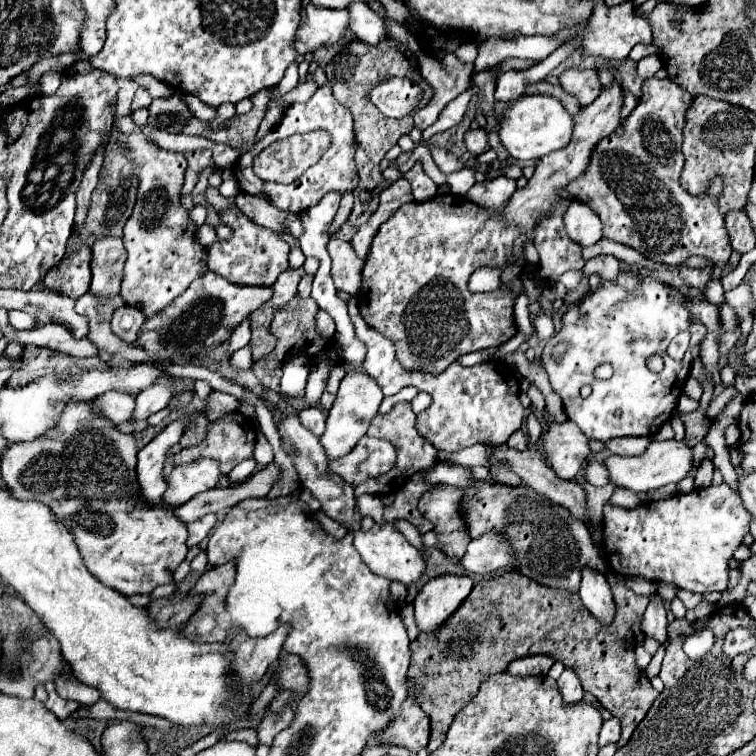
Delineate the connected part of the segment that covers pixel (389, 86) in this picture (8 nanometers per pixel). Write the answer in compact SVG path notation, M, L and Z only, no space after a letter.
M402 77L384 79L370 93L370 101L374 105L382 105L382 113L388 113L388 117L404 117L412 113L420 97L422 97L420 87L414 85L410 79Z

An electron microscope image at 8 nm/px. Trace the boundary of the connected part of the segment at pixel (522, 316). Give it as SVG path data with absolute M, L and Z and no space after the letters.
M522 291L516 299L516 305L514 305L514 319L516 319L518 329L522 329L528 339L532 335L532 321L530 321L530 313L528 313L526 305L528 305L528 295L526 295L526 291Z

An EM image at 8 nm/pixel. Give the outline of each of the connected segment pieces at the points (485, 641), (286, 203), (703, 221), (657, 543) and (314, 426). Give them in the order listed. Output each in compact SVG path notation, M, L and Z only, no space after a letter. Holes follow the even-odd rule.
M508 571L476 583L462 607L458 607L458 611L438 627L438 631L420 633L418 639L410 643L412 661L408 681L416 687L414 695L422 711L430 715L428 751L442 745L452 719L476 695L478 685L486 677L504 671L510 661L528 655L550 655L554 661L562 661L566 667L572 667L578 673L584 691L592 693L604 709L620 719L622 732L617 745L618 748L623 747L636 725L648 713L658 691L650 685L648 677L646 683L642 683L642 671L634 659L636 639L632 627L640 623L648 597L634 595L626 589L624 577L614 571L606 577L616 603L612 623L594 619L590 611L582 607L576 593L552 589L530 581L516 571Z
M322 85L318 87L318 91L312 95L312 99L304 105L296 103L290 105L282 117L282 121L278 123L278 127L274 131L270 131L266 137L262 137L254 149L250 149L248 153L244 153L240 157L240 161L236 163L234 171L236 177L240 181L240 189L248 195L256 195L256 197L264 197L268 199L274 207L282 209L282 211L290 211L290 213L300 213L312 205L316 205L324 193L328 191L348 191L348 189L356 189L358 187L358 173L356 173L356 165L354 165L354 149L356 149L356 139L352 133L352 113L340 105L334 95L332 95L332 87L330 85ZM312 127L328 127L328 133L332 135L332 145L330 145L330 153L324 153L322 159L310 167L300 179L296 179L290 185L280 185L280 183L270 183L270 181L262 181L254 171L252 171L252 161L254 157L266 149L270 143L284 139L288 135L294 133L308 133L312 131Z
M648 77L642 85L642 97L634 111L618 125L614 135L608 135L602 143L598 143L598 147L594 147L586 171L578 175L578 179L570 181L566 189L576 201L582 201L594 209L602 221L602 235L614 243L628 245L644 257L666 263L667 266L679 265L691 256L702 255L714 261L714 265L724 267L730 259L732 247L730 237L726 235L724 215L718 207L724 187L722 175L712 179L702 195L688 195L688 191L680 185L680 171L684 167L682 127L692 101L694 97L676 83Z
M722 483L722 485L710 485L706 489L694 489L686 495L678 493L664 501L650 501L634 509L622 509L612 507L608 501L604 505L604 547L602 555L606 557L608 565L618 571L620 575L638 575L648 581L662 581L672 583L680 589L692 591L692 593L714 593L714 591L726 591L728 587L728 571L730 571L730 559L734 551L742 545L744 537L750 533L750 513L742 507L742 501L738 493Z
M308 407L308 409L302 409L298 417L300 417L300 423L306 429L310 429L314 435L320 437L324 433L324 413L322 413L322 409Z

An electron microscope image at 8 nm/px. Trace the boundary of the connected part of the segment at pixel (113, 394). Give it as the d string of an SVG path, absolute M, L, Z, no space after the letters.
M108 391L98 397L96 409L116 425L128 423L132 421L132 413L134 413L134 397L120 391Z

